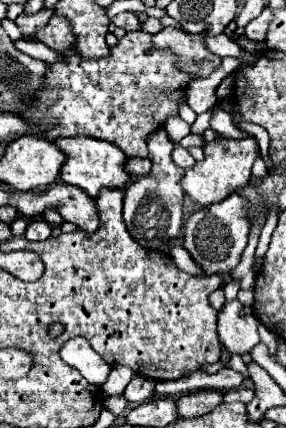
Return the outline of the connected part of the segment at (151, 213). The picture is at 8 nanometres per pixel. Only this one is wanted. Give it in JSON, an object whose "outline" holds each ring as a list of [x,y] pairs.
{"outline":[[[162,127],[160,131],[154,131],[154,135],[148,137],[148,159],[152,161],[150,175],[140,175],[134,179],[124,193],[124,221],[128,233],[146,249],[160,249],[168,245],[182,229],[184,193],[180,187],[180,177],[184,175],[184,169],[172,161],[172,151],[174,143],[168,133]]]}

